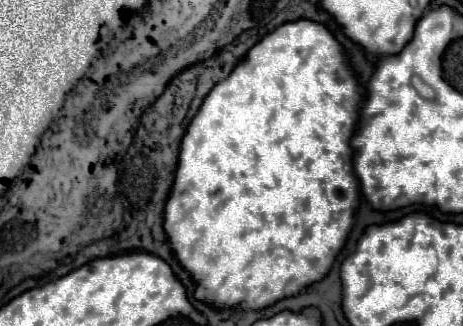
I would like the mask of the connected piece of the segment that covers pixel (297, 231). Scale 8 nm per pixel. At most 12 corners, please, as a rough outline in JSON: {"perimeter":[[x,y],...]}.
{"perimeter":[[277,26],[187,126],[165,232],[197,300],[329,272],[363,96]]}

